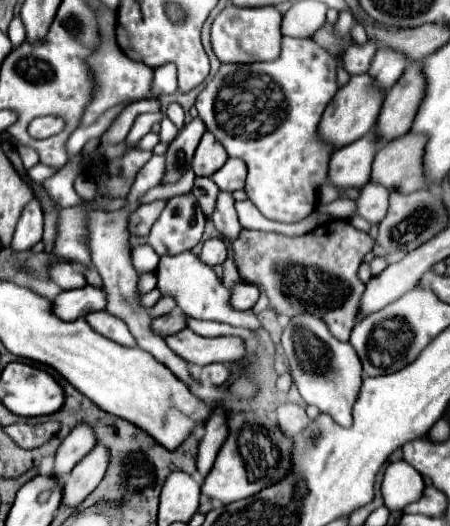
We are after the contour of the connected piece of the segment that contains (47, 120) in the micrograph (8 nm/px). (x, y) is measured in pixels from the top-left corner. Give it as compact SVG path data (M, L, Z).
M41 116L41 118L35 118L29 124L29 134L33 138L49 138L49 136L59 134L64 128L65 121L63 121L63 118L57 118L57 116Z

